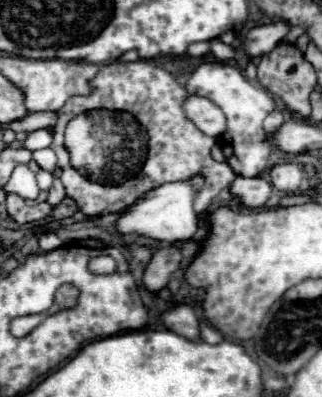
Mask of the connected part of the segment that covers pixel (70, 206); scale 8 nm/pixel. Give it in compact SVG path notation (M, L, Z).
M67 197L67 201L61 201L61 203L59 203L59 205L53 209L51 217L53 217L53 219L65 219L65 217L71 217L75 211L77 211L75 201Z

